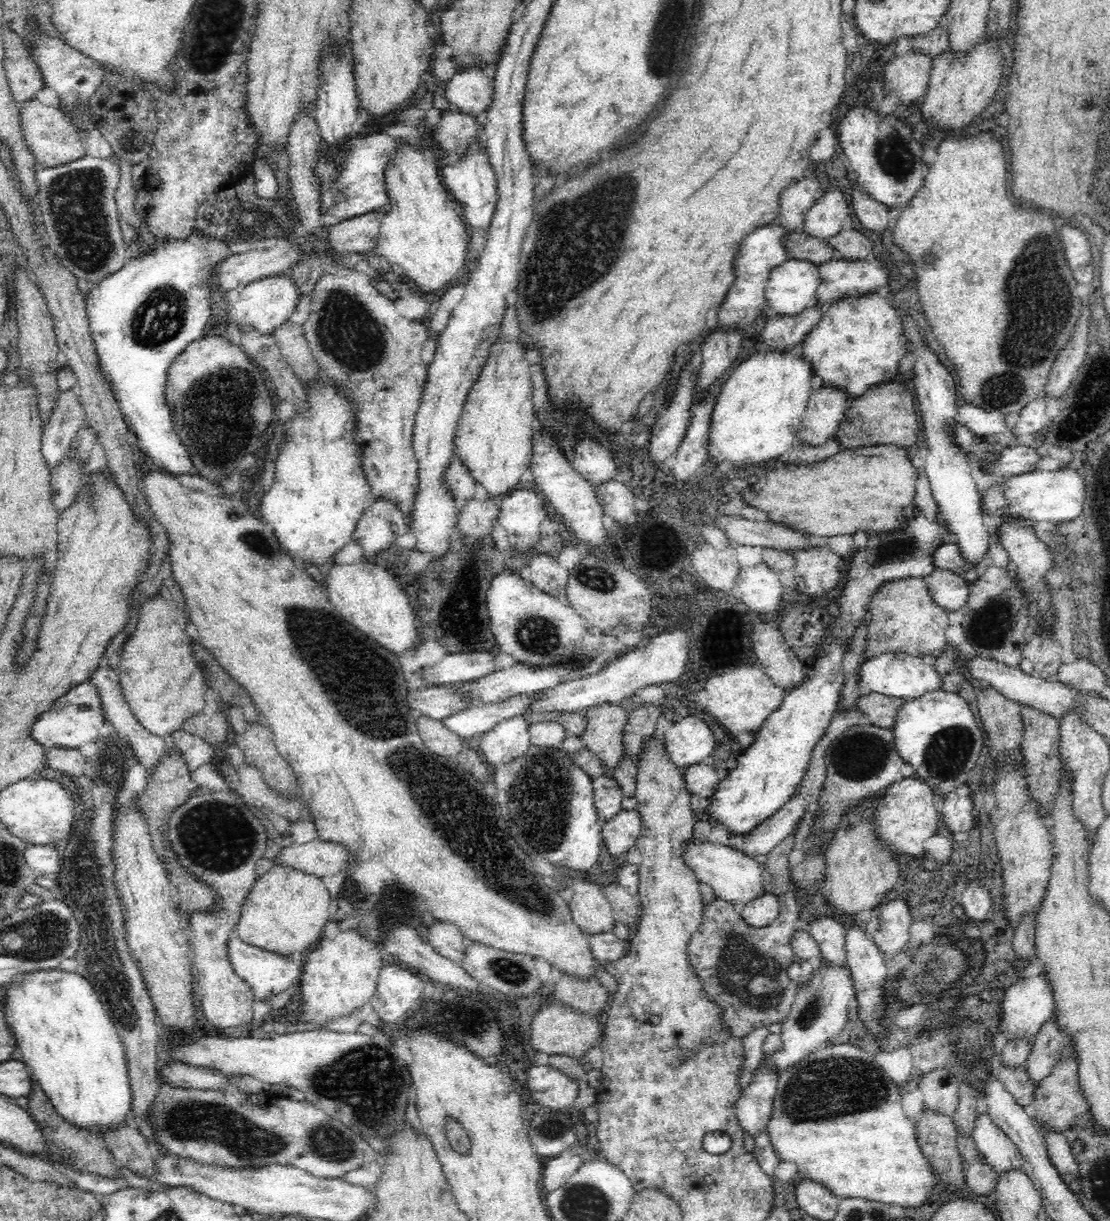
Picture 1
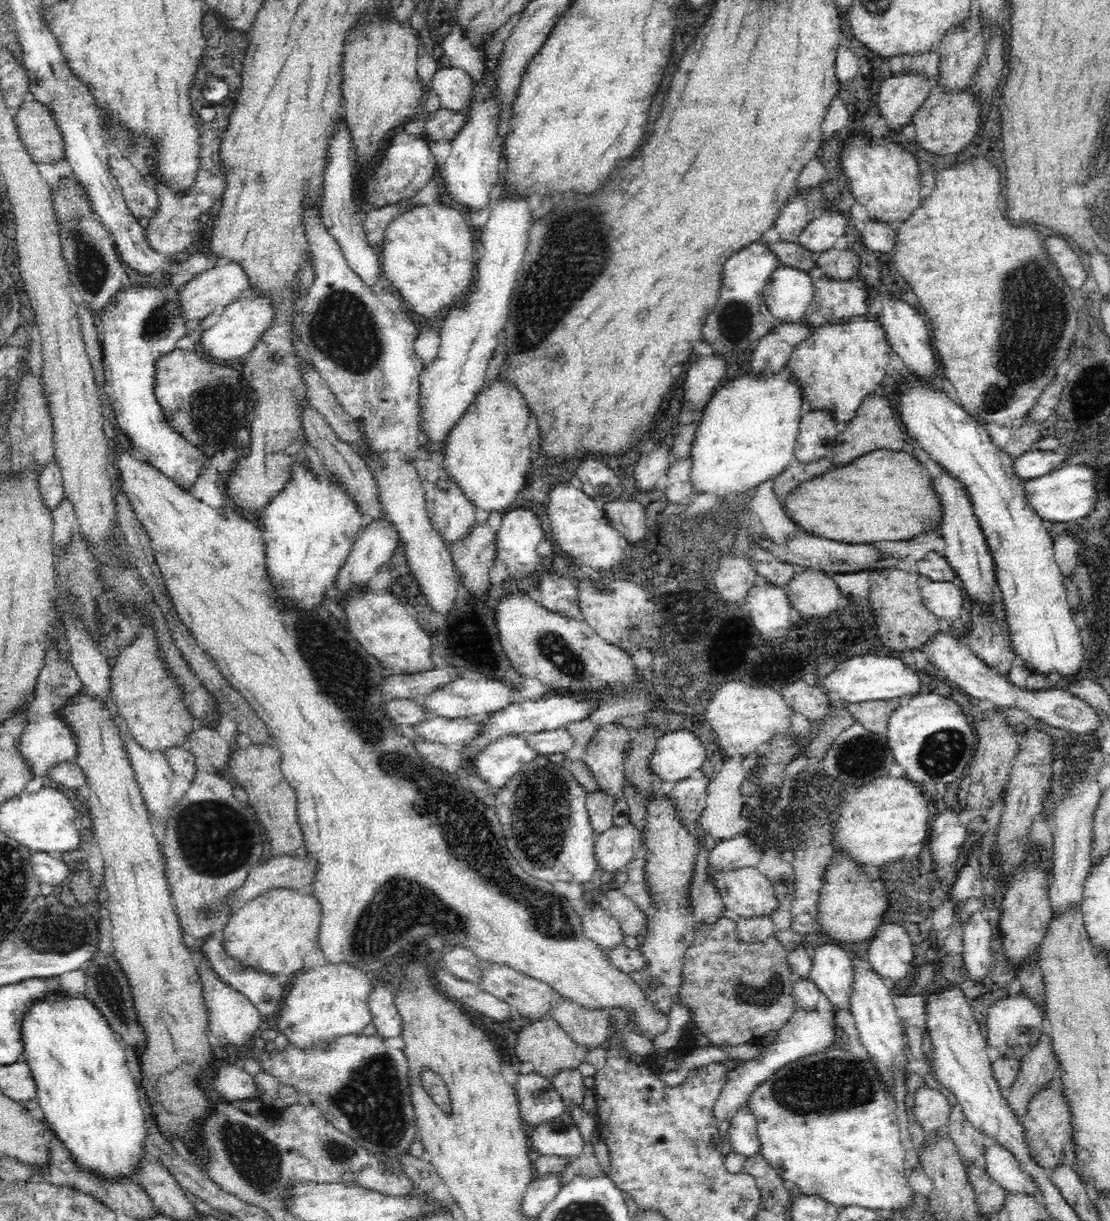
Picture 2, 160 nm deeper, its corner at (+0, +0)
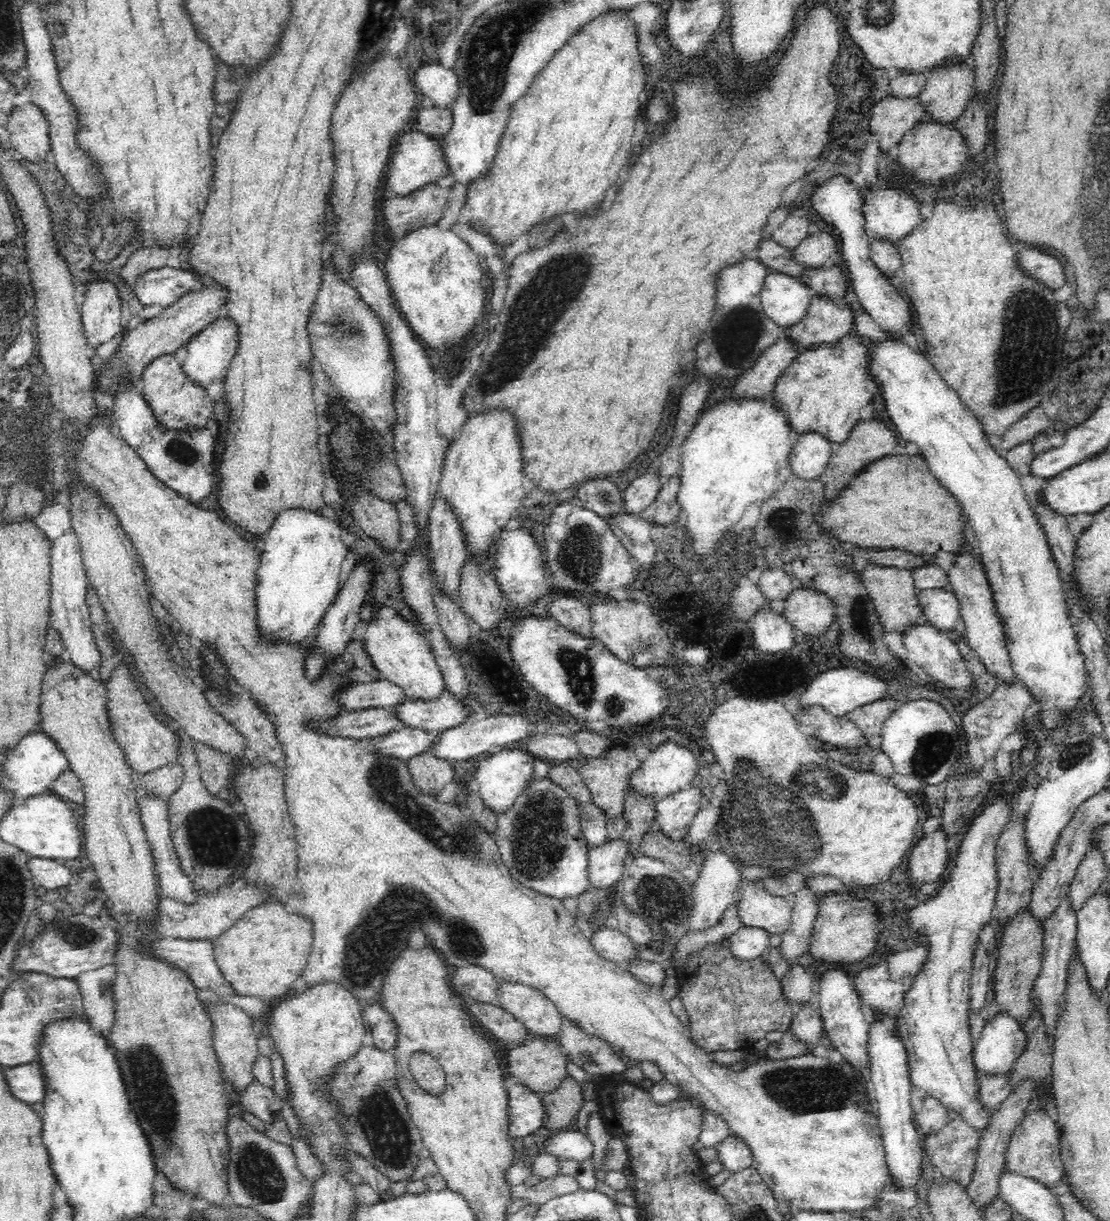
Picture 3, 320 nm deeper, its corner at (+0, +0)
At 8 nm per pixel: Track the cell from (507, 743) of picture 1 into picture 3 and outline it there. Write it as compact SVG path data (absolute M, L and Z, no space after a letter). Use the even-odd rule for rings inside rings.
M506 748L496 752L490 757L484 758L476 766L475 780L479 786L479 793L488 807L494 809L496 813L510 808L514 799L522 792L526 783L530 780L534 772L535 757L526 750L512 750Z

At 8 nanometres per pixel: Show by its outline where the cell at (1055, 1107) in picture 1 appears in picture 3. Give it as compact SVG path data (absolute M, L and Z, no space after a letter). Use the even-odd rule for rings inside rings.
M1046 1106L1040 1107L1026 1115L1021 1124L1014 1129L1006 1150L1006 1167L1024 1176L1028 1175L1055 1190L1065 1181L1064 1163L1062 1161L1062 1129L1058 1122L1048 1114Z

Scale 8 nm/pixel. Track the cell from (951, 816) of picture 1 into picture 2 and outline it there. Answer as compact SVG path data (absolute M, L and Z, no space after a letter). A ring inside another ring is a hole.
M948 808L946 812L938 813L931 822L931 831L924 844L929 849L934 871L954 864L962 850L968 832L960 823L960 812Z

